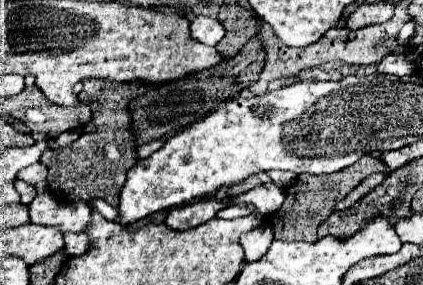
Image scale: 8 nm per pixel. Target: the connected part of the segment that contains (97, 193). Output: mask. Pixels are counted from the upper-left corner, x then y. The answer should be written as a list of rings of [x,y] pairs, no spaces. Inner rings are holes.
[[[85,79],[81,99],[93,99],[93,121],[97,125],[95,133],[83,133],[71,149],[47,149],[41,155],[41,163],[47,167],[47,183],[49,193],[59,203],[73,201],[89,201],[89,199],[105,199],[109,205],[119,205],[119,193],[125,183],[127,171],[137,163],[137,147],[135,135],[131,133],[131,113],[127,113],[127,105],[137,97],[137,89],[143,87],[143,81],[107,81],[107,79]]]

